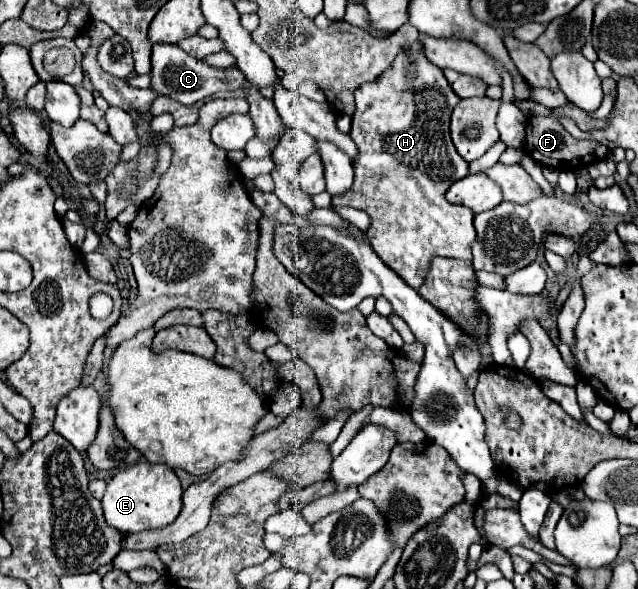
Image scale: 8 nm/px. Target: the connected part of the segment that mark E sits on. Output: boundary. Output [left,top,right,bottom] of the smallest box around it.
[102,459,182,533]

